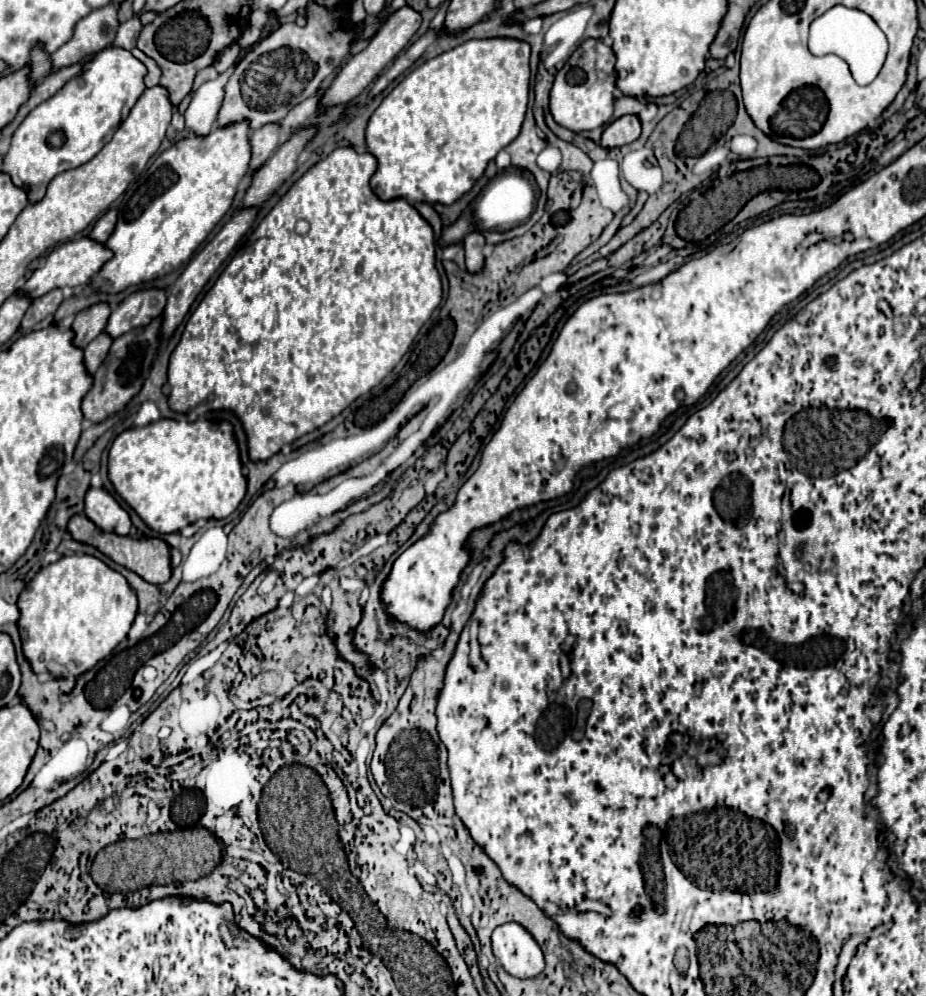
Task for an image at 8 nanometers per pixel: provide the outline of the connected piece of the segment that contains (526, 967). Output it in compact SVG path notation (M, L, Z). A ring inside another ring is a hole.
M505 923L493 931L493 953L507 973L529 979L545 969L545 957L539 943L519 923Z

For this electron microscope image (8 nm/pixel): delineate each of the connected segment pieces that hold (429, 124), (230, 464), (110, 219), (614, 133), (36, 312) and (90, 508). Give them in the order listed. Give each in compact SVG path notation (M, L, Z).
M493 37L493 39L473 39L473 41L465 41L463 45L441 53L429 61L425 61L421 67L413 69L383 101L381 105L375 109L375 113L369 119L367 125L367 147L369 153L373 153L377 157L377 171L371 177L371 189L377 197L381 197L383 201L389 199L405 199L409 203L417 203L417 201L425 201L425 203L443 203L443 205L451 205L455 203L459 197L463 197L465 193L471 191L473 183L483 175L487 163L491 159L495 159L495 155L505 149L519 133L521 133L521 123L525 119L525 111L527 111L527 101L529 101L529 43L521 41L521 39L509 39L509 37Z
M159 419L145 427L127 429L111 445L109 479L127 505L159 533L175 533L197 519L229 517L247 493L229 421Z
M109 209L93 227L93 231L89 233L91 239L95 241L101 241L105 243L109 239L109 235L113 235L113 227L117 225L117 211L115 209Z
M623 115L617 121L613 121L611 125L607 125L607 129L603 131L603 137L601 137L601 145L605 149L621 147L621 145L635 141L639 135L641 135L639 117L637 115Z
M53 289L47 295L33 299L33 303L29 305L29 309L27 309L27 313L25 313L23 321L21 321L21 331L29 333L35 327L39 327L41 321L45 321L49 315L53 317L55 311L57 311L57 307L61 305L61 301L63 301L61 289Z
M99 487L89 489L85 495L85 515L103 531L111 531L117 535L129 535L133 523L127 511L115 501L115 497Z

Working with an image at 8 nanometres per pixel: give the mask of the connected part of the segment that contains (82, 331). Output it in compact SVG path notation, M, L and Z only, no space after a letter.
M95 303L81 311L71 325L75 331L75 345L85 347L87 343L91 343L105 329L109 315L111 315L109 303Z

